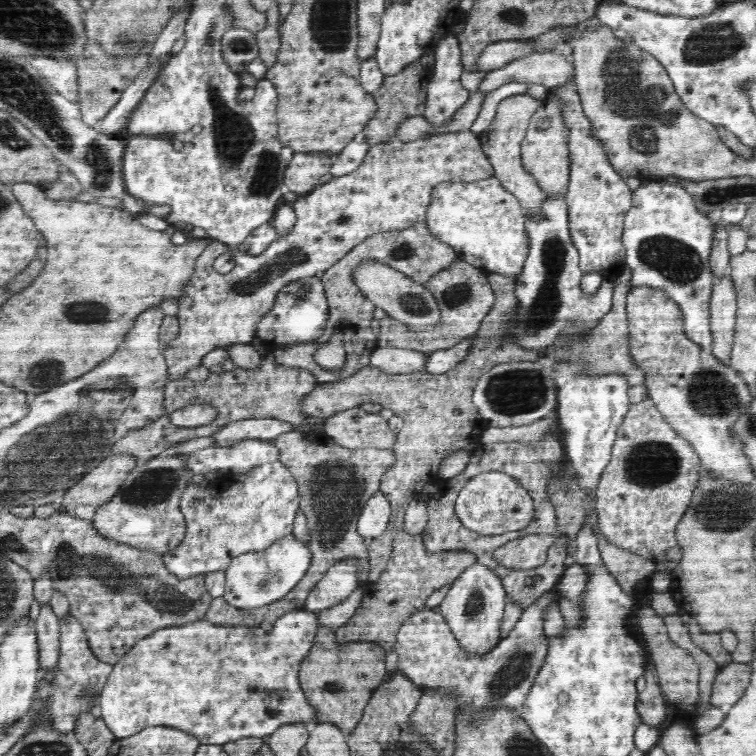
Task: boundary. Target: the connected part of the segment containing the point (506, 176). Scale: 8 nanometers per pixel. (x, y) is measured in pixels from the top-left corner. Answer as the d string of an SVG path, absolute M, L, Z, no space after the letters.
M516 94L505 98L498 105L494 120L488 130L479 133L483 153L487 155L494 176L502 186L519 201L526 217L534 217L543 210L547 194L538 186L536 179L523 167L521 146L533 114L540 108L542 101L527 94Z

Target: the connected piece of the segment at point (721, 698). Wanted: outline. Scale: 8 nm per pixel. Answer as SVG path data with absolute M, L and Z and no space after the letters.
M735 661L722 668L714 681L708 707L722 709L727 714L747 692L752 671L751 663Z

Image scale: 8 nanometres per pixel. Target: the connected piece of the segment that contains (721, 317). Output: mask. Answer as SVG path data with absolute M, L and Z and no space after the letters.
M729 275L716 279L710 298L710 328L714 344L710 352L720 362L730 364L730 352L734 342L737 312L736 288Z

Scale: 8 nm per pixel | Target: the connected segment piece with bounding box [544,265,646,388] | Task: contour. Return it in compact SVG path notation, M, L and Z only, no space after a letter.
M628 266L622 271L615 280L615 290L613 294L613 303L611 309L599 320L599 323L591 330L590 334L586 336L584 342L579 345L566 346L564 350L561 348L554 348L554 350L546 350L544 359L546 359L549 366L553 367L554 362L558 360L567 360L567 362L574 362L574 360L583 360L585 362L585 374L590 376L600 376L600 374L625 374L627 385L644 386L646 377L644 370L640 368L630 353L628 333L628 321L626 310L626 298L630 292L630 280L632 280L632 271L628 270Z

